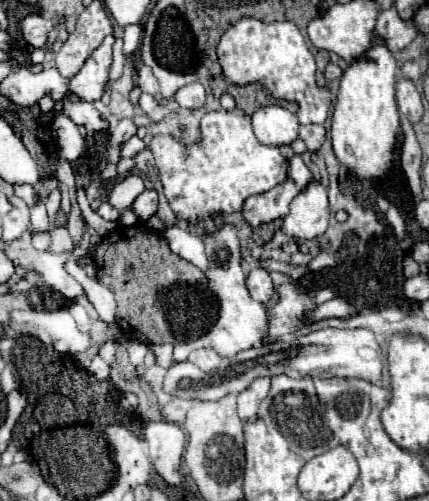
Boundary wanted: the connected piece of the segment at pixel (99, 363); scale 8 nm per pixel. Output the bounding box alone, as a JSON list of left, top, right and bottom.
[89,355,109,381]

